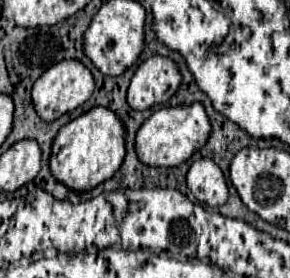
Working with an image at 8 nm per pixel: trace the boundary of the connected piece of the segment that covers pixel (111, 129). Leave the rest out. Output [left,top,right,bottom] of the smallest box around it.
[51,106,125,192]

